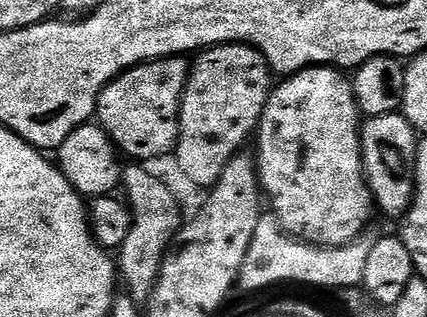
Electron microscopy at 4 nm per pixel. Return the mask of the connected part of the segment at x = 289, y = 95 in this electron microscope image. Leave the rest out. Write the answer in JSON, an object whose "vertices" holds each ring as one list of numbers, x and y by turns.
{"vertices":[[309,67,306,71,300,71,298,75,288,76,284,81,272,88,269,100,265,106,265,112,261,118,261,125,255,135,255,162,257,173,261,181,264,194,273,202,272,210,275,218,282,228,295,239,302,243,311,243,314,247,342,247,344,243,351,243,355,239,362,238,365,226,369,218,375,215,375,204,373,194,369,191,369,184,365,182,365,170,361,160,361,125,363,116,357,109,357,102,353,96,353,84,348,78,345,79,340,70,335,67]]}

